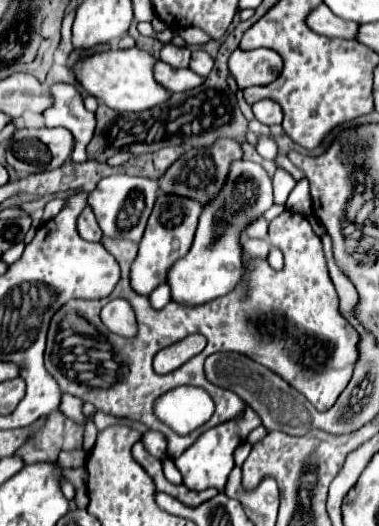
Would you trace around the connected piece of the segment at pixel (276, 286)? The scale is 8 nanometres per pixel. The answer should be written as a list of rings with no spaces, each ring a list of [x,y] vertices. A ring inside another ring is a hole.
[[[283,211],[283,213],[279,215],[279,217],[275,217],[275,219],[273,219],[273,221],[269,223],[269,243],[273,243],[273,247],[277,247],[277,249],[281,249],[281,253],[283,253],[283,257],[285,257],[285,267],[283,267],[283,271],[273,271],[273,269],[269,267],[269,263],[267,263],[267,261],[247,261],[247,259],[243,257],[243,261],[245,261],[245,263],[251,263],[251,271],[249,271],[249,277],[247,277],[247,283],[243,281],[243,283],[241,283],[241,285],[239,285],[239,287],[237,287],[235,291],[231,291],[231,293],[229,293],[229,295],[225,295],[225,297],[219,297],[217,301],[207,301],[207,305],[181,305],[181,303],[177,303],[177,301],[169,301],[169,303],[167,303],[167,305],[165,305],[163,309],[153,309],[153,307],[151,307],[151,303],[149,303],[149,297],[147,297],[147,295],[139,295],[139,293],[133,293],[133,287],[129,285],[129,269],[131,269],[131,265],[133,265],[133,261],[135,261],[135,257],[137,257],[137,245],[135,245],[135,243],[131,243],[131,241],[123,241],[123,239],[121,239],[121,241],[111,241],[111,239],[107,239],[107,237],[103,237],[101,241],[103,241],[103,245],[105,245],[105,249],[107,249],[109,253],[113,253],[113,257],[115,257],[115,259],[119,261],[119,265],[121,265],[121,281],[117,283],[117,287],[115,287],[115,291],[113,291],[113,293],[111,293],[111,295],[109,295],[107,299],[99,299],[99,301],[69,301],[67,305],[63,305],[63,307],[61,307],[61,309],[59,309],[59,311],[57,311],[57,313],[53,315],[53,319],[51,319],[51,327],[49,327],[49,335],[47,335],[47,349],[45,349],[45,369],[47,369],[49,373],[51,373],[51,377],[53,377],[55,381],[57,381],[57,385],[61,387],[61,391],[63,391],[63,393],[69,393],[69,395],[73,395],[73,397],[79,397],[81,401],[89,401],[89,403],[93,403],[93,405],[97,407],[97,411],[103,411],[103,413],[109,413],[109,415],[113,415],[113,417],[127,417],[127,419],[133,419],[133,421],[139,421],[139,423],[143,423],[143,425],[147,425],[147,429],[151,429],[151,431],[159,431],[159,433],[163,433],[163,435],[167,437],[167,455],[169,455],[171,459],[175,459],[175,457],[179,457],[179,455],[181,455],[181,453],[183,453],[183,451],[185,451],[185,449],[187,449],[187,447],[189,447],[189,445],[191,445],[191,443],[193,443],[193,441],[195,441],[195,439],[197,439],[197,437],[201,435],[201,431],[207,431],[207,429],[211,429],[211,427],[215,427],[215,425],[219,425],[219,423],[223,423],[223,421],[229,421],[229,419],[233,419],[233,417],[237,417],[237,415],[241,413],[241,407],[243,407],[243,399],[241,399],[239,395],[235,395],[233,391],[227,391],[227,389],[221,389],[221,387],[217,387],[217,385],[213,385],[213,383],[209,383],[209,379],[205,377],[205,371],[203,371],[203,361],[205,361],[205,357],[207,357],[207,355],[211,355],[211,353],[215,353],[217,349],[227,349],[227,351],[237,351],[237,353],[243,353],[243,355],[247,355],[247,357],[251,357],[251,359],[255,359],[255,361],[259,361],[261,365],[265,365],[265,367],[269,367],[269,369],[273,369],[273,371],[275,371],[275,373],[277,373],[279,377],[283,377],[283,379],[285,379],[285,381],[287,381],[287,383],[289,383],[291,387],[295,387],[295,389],[299,389],[299,393],[303,393],[303,395],[305,395],[305,397],[307,397],[307,399],[311,401],[311,405],[313,405],[313,407],[315,407],[317,411],[327,411],[327,409],[330,409],[335,404],[335,401],[341,394],[341,391],[345,389],[345,385],[347,385],[347,381],[351,379],[351,373],[353,373],[354,371],[354,366],[358,357],[357,343],[359,342],[359,334],[356,332],[355,329],[347,329],[347,325],[345,325],[345,319],[341,319],[341,315],[339,315],[339,311],[337,311],[337,293],[335,293],[335,287],[333,287],[333,283],[331,283],[331,277],[329,277],[329,269],[327,269],[327,265],[325,265],[325,253],[323,253],[323,245],[321,245],[321,239],[319,239],[319,237],[315,235],[315,231],[311,229],[311,225],[309,225],[309,221],[305,219],[305,215],[299,215],[299,213],[291,213],[291,211]],[[243,285],[247,285],[247,287],[249,287],[249,289],[247,289],[247,295],[243,295]],[[113,297],[127,297],[127,299],[131,301],[131,305],[133,305],[133,309],[135,309],[135,313],[137,313],[137,323],[139,323],[139,331],[137,331],[137,335],[135,335],[135,337],[129,337],[129,339],[127,339],[127,337],[119,337],[119,335],[111,335],[111,333],[109,333],[109,331],[105,329],[105,325],[101,325],[101,319],[99,319],[99,311],[101,311],[101,307],[103,307],[103,305],[107,305],[107,301],[111,301]],[[171,333],[178,333],[178,340],[174,340],[174,343],[185,338],[190,334],[200,333],[201,335],[205,335],[205,337],[207,337],[207,347],[205,347],[205,351],[203,351],[203,353],[199,353],[199,355],[195,355],[195,357],[191,357],[191,359],[189,359],[189,361],[187,361],[185,365],[181,365],[179,369],[175,369],[175,371],[171,371],[171,373],[167,373],[167,375],[159,375],[159,373],[155,373],[155,371],[153,371],[153,365],[151,365],[151,361],[153,361],[153,355],[155,355],[155,351],[159,351],[159,349],[163,349],[165,345],[169,345],[169,343],[171,343]],[[171,385],[199,385],[199,387],[203,387],[203,389],[205,389],[205,391],[207,391],[207,393],[211,395],[211,399],[215,401],[215,413],[213,413],[213,417],[211,417],[211,419],[209,419],[209,421],[207,421],[205,425],[201,425],[201,429],[195,429],[193,433],[189,433],[189,435],[185,435],[185,437],[181,437],[181,435],[177,435],[177,433],[173,433],[173,431],[171,431],[171,429],[169,429],[167,425],[163,425],[163,423],[161,423],[161,421],[159,421],[159,419],[157,419],[157,417],[153,415],[153,401],[155,401],[155,399],[157,399],[159,395],[163,395],[165,391],[169,391],[169,389],[171,389]]]

